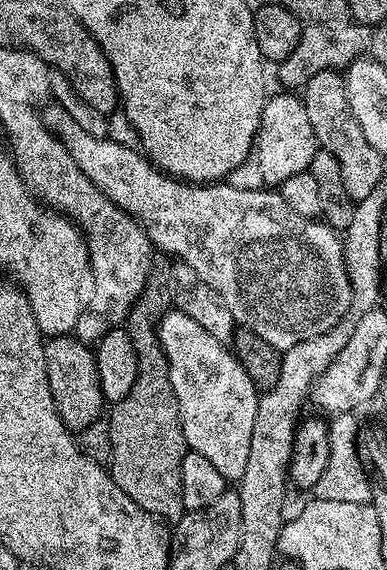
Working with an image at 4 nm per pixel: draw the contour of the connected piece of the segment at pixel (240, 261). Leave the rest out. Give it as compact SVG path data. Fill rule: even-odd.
M51 103L48 109L44 108L42 115L48 129L58 137L61 144L73 155L73 161L77 163L77 167L81 167L81 171L85 171L85 175L89 175L92 183L109 199L113 199L113 203L117 203L117 207L125 210L130 217L135 218L146 229L152 246L160 254L171 259L184 261L189 267L193 267L193 271L197 271L197 275L201 275L201 279L205 279L205 283L209 283L209 287L213 287L213 291L217 291L217 295L225 303L225 307L229 307L235 322L244 329L257 331L257 335L261 335L261 339L265 339L265 343L269 343L273 348L280 351L288 349L305 339L313 339L317 335L328 333L333 326L339 324L344 317L350 314L351 284L343 258L342 236L322 219L297 215L297 211L293 211L293 207L289 207L289 203L285 203L282 192L271 187L242 189L230 183L188 183L181 181L168 176L163 170L151 164L138 148L135 148L136 150L130 149L129 146L122 145L119 141L111 141L110 136L94 137L89 135L89 131L84 131L78 123L73 123L73 115L69 115L69 111L65 111L57 103Z

